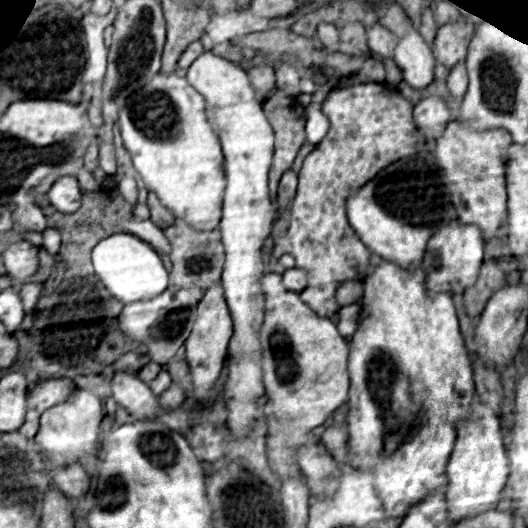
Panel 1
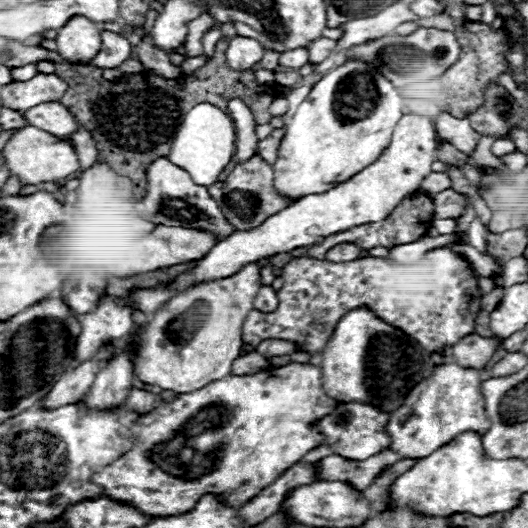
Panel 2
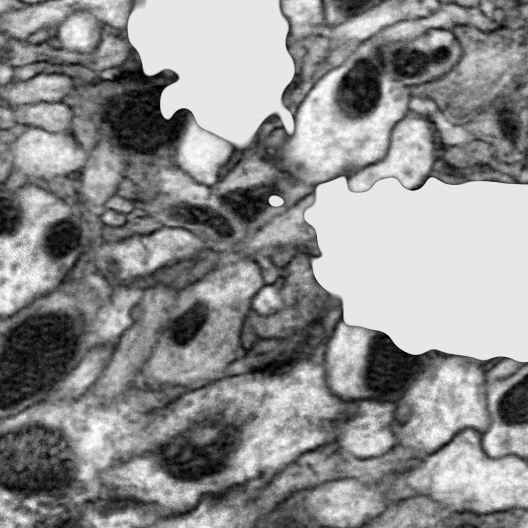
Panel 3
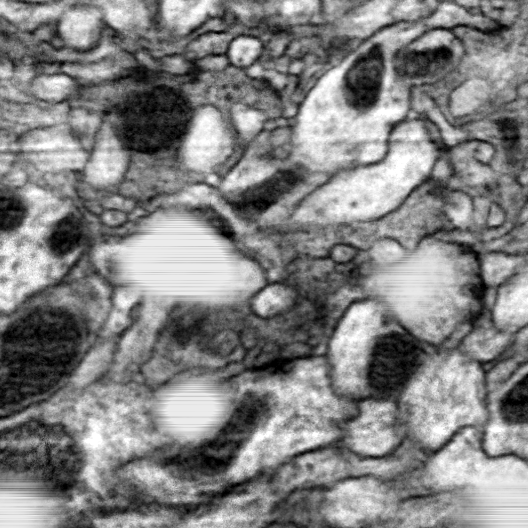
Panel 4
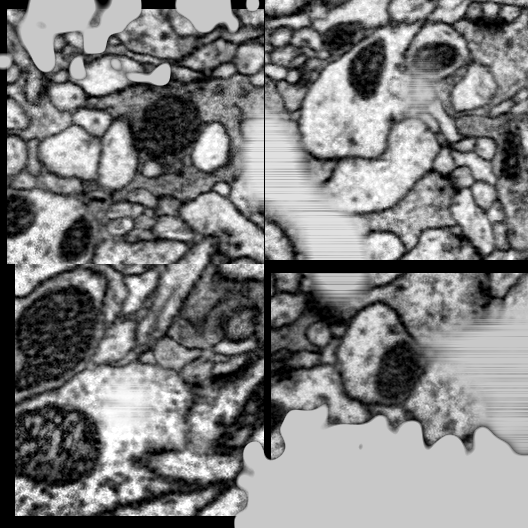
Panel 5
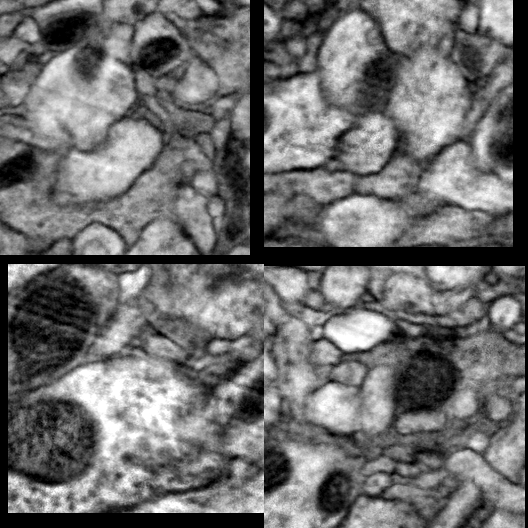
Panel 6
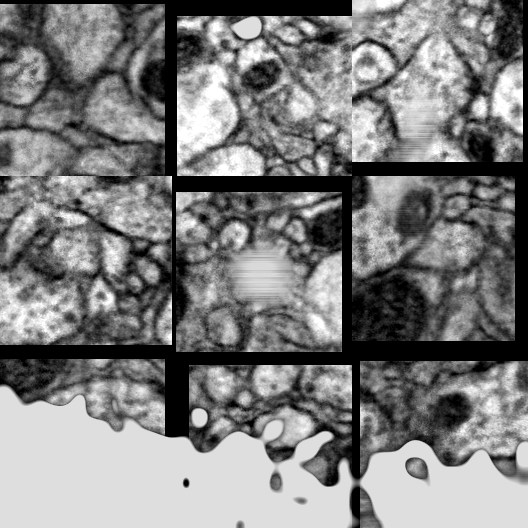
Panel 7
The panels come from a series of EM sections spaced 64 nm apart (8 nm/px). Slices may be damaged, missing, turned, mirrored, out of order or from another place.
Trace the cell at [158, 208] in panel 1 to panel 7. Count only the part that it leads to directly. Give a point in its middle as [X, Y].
[296, 332]

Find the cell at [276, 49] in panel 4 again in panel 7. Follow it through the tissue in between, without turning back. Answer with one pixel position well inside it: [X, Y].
[277, 221]

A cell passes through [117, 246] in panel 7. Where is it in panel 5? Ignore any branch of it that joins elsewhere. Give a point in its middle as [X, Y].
[210, 214]

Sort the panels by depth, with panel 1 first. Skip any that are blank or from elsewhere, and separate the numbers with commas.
1, 2, 3, 4, 5, 6, 7

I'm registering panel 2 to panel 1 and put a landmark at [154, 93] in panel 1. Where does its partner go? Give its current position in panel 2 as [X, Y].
[372, 92]

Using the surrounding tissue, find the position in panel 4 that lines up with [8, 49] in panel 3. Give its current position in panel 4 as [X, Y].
[8, 49]

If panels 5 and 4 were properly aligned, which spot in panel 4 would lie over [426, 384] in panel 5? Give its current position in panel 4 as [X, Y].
[419, 375]

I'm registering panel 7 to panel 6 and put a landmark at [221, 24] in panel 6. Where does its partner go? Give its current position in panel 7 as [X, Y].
[323, 48]

